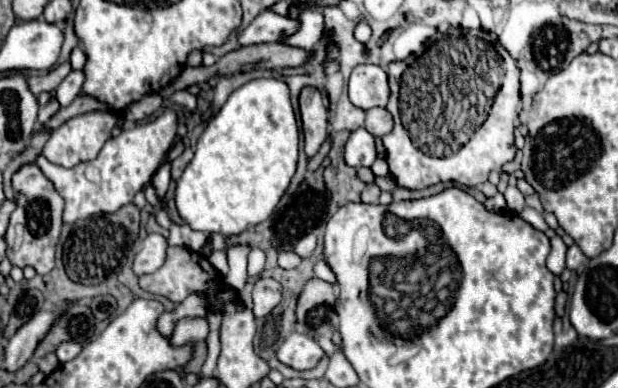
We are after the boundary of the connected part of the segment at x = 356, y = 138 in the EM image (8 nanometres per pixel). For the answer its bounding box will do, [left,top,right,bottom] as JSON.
[343,127,377,167]

